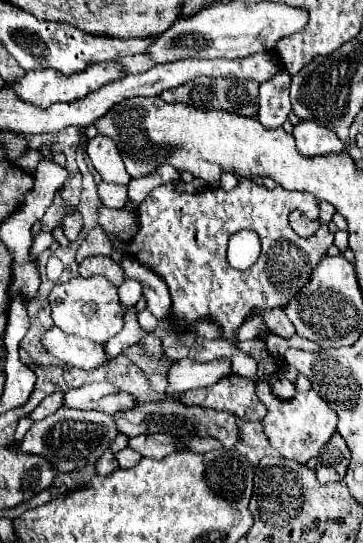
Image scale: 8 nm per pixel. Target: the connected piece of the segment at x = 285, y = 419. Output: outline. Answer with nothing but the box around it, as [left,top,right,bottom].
[257,383,337,463]

